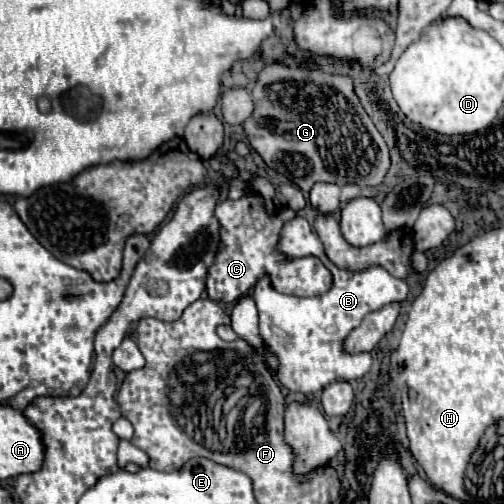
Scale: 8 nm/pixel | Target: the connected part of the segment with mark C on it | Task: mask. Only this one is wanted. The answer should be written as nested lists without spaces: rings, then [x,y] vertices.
[[[244,194],[240,200],[224,200],[216,206],[214,216],[220,222],[220,250],[214,256],[214,264],[206,276],[206,294],[210,300],[234,304],[238,298],[246,296],[260,276],[268,276],[274,290],[294,296],[320,296],[330,290],[332,276],[330,270],[314,256],[304,256],[290,260],[286,254],[278,252],[278,240],[282,224],[296,216],[294,210],[280,206],[278,212],[268,214],[264,198],[260,194]]]

